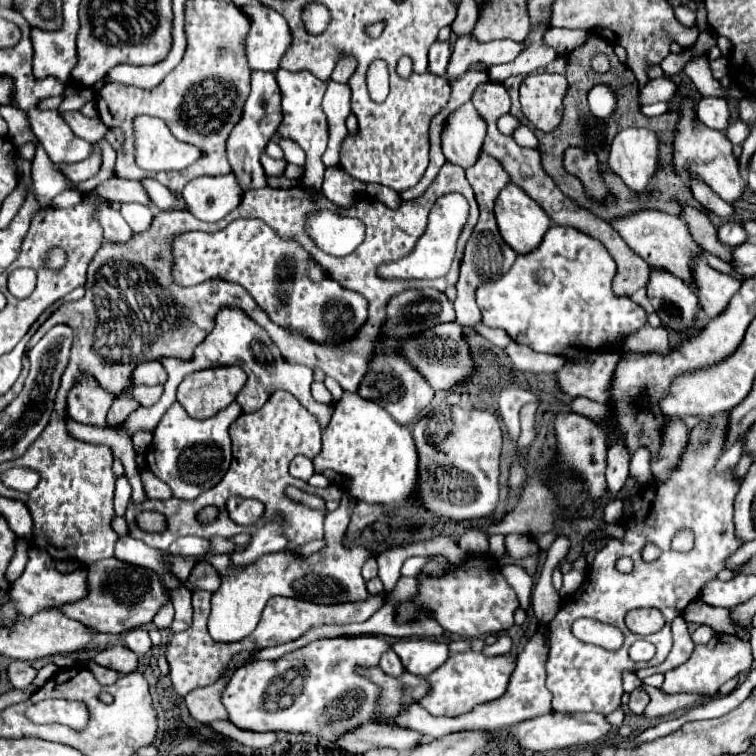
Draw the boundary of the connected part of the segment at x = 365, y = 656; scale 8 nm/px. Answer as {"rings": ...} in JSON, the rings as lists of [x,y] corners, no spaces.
{"rings":[[[358,636],[358,638],[324,638],[316,640],[296,652],[282,656],[282,660],[262,660],[256,664],[246,664],[236,670],[228,688],[224,690],[222,704],[230,714],[230,722],[240,730],[256,732],[308,732],[320,738],[330,740],[338,732],[348,732],[358,724],[368,722],[374,716],[378,688],[354,674],[354,666],[376,666],[380,654],[386,652],[388,642],[376,636]]]}

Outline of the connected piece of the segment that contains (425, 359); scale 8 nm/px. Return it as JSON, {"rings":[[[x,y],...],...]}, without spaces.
{"rings":[[[452,322],[452,324],[440,324],[436,328],[426,330],[422,336],[416,336],[408,340],[402,348],[402,354],[418,368],[418,372],[430,382],[430,386],[438,390],[452,390],[456,384],[468,378],[472,370],[472,360],[468,356],[468,344],[462,340],[462,326]]]}

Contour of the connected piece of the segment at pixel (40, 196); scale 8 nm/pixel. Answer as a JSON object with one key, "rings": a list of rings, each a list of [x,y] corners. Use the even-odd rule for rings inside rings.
{"rings":[[[36,150],[36,158],[34,158],[34,166],[32,166],[32,178],[34,178],[34,190],[36,190],[36,200],[38,204],[50,206],[50,200],[64,192],[62,188],[62,174],[58,172],[58,168],[50,162],[50,158],[46,156],[46,152],[38,154]]]}

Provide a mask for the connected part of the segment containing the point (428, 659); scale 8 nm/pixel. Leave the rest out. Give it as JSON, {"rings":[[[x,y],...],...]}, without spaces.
{"rings":[[[430,638],[398,640],[392,648],[400,656],[400,660],[404,662],[404,668],[408,672],[420,674],[420,676],[432,674],[450,656],[446,642],[436,642],[436,640],[430,640]]]}

